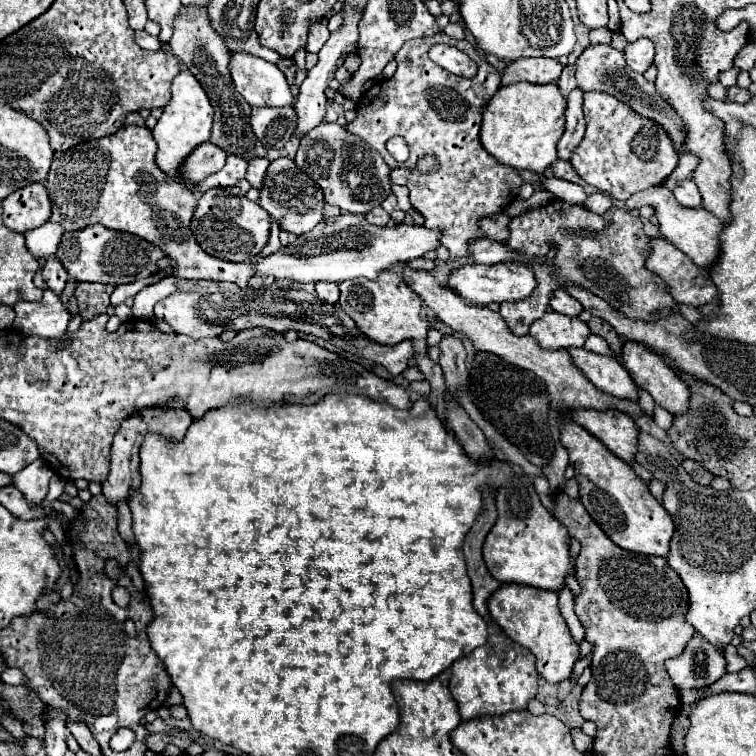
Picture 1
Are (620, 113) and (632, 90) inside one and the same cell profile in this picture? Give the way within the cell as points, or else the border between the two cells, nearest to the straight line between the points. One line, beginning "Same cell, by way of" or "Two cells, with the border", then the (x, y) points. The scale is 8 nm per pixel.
Two cells, with the border (585, 93), (598, 91), (615, 96), (638, 114), (661, 124), (670, 137)

